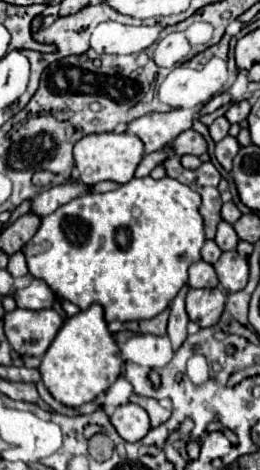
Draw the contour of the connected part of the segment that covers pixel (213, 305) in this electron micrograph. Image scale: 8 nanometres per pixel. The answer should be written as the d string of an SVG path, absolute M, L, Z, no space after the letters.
M190 289L186 295L186 311L190 321L200 327L214 327L224 311L226 295L220 289Z

